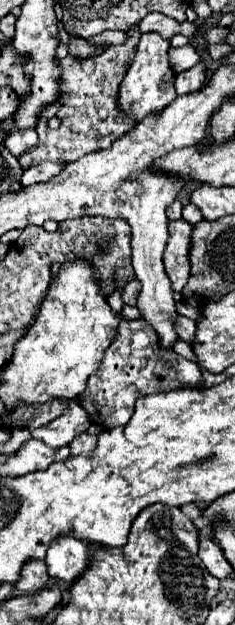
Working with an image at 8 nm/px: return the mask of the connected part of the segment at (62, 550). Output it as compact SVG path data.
M56 538L46 554L48 576L64 582L76 580L88 564L88 548L78 538Z

